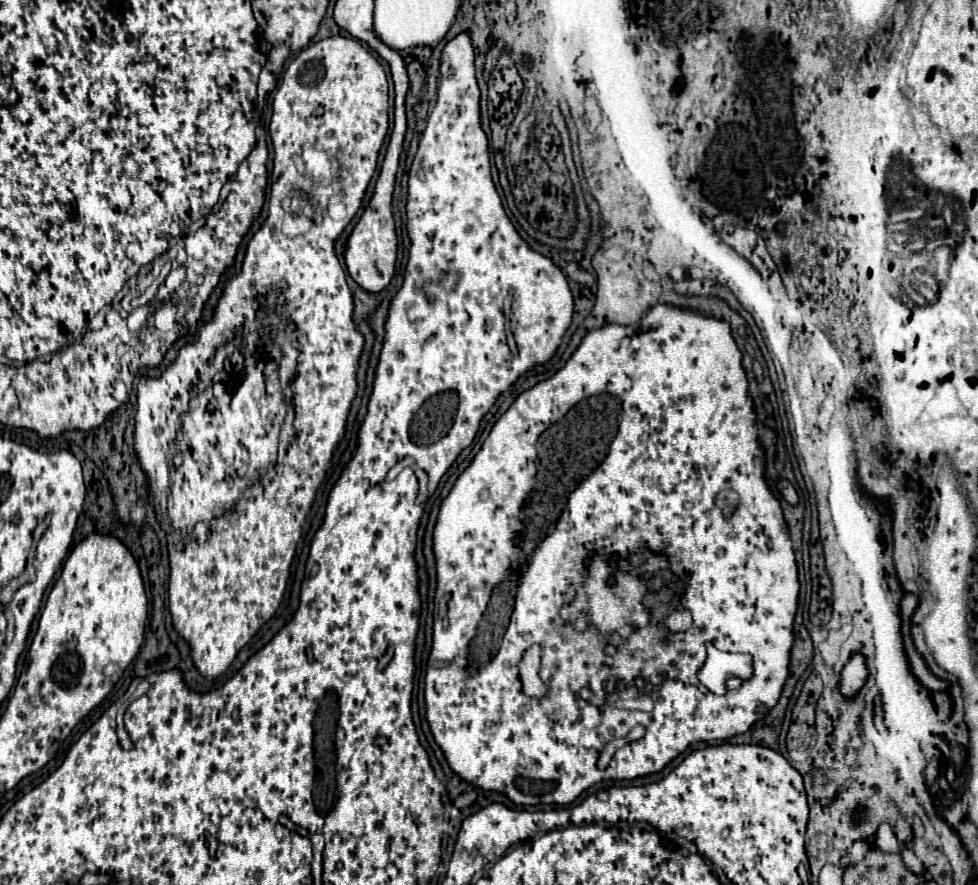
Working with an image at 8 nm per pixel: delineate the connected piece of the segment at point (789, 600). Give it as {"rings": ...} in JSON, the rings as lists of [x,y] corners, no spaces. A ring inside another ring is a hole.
{"rings":[[[658,303],[658,305],[650,307],[650,309],[644,313],[644,317],[640,319],[640,323],[638,323],[638,325],[606,323],[606,325],[602,325],[602,327],[598,327],[598,329],[592,329],[592,331],[588,331],[588,333],[584,335],[582,343],[576,347],[576,351],[572,353],[572,357],[566,361],[566,365],[564,365],[562,369],[558,369],[550,379],[546,379],[546,381],[542,381],[542,383],[536,383],[532,389],[528,389],[528,391],[520,393],[520,395],[516,397],[516,401],[508,407],[508,411],[506,411],[506,413],[504,413],[504,415],[494,423],[494,427],[492,427],[492,431],[490,431],[488,439],[482,443],[480,451],[476,453],[476,457],[472,459],[472,463],[464,469],[464,473],[456,479],[456,483],[454,483],[454,487],[450,489],[448,497],[442,501],[440,511],[438,511],[438,519],[436,519],[436,525],[434,525],[434,533],[432,533],[432,549],[434,549],[434,557],[436,557],[436,597],[434,597],[432,651],[430,651],[430,659],[428,659],[430,663],[428,663],[428,667],[426,667],[426,677],[424,677],[424,699],[426,699],[426,721],[428,721],[428,725],[430,725],[430,731],[432,731],[432,735],[434,735],[434,741],[436,741],[436,743],[438,743],[438,747],[442,749],[442,753],[444,753],[444,757],[446,757],[446,761],[448,761],[450,769],[452,769],[452,771],[454,771],[462,781],[472,783],[472,785],[476,785],[478,789],[504,793],[504,795],[506,795],[514,805],[530,805],[530,807],[532,807],[532,805],[538,805],[538,803],[546,803],[546,805],[550,805],[550,803],[556,803],[556,805],[570,805],[570,803],[574,803],[574,801],[582,795],[582,791],[586,791],[590,785],[596,785],[596,783],[600,783],[600,781],[606,781],[606,779],[614,779],[614,781],[632,781],[632,779],[636,779],[636,777],[644,777],[644,775],[660,773],[660,771],[662,771],[662,769],[664,769],[664,767],[666,767],[674,757],[678,757],[678,755],[680,755],[688,745],[692,745],[692,743],[698,743],[698,741],[726,741],[726,739],[730,739],[730,737],[734,737],[734,735],[746,733],[746,731],[748,731],[748,729],[750,729],[750,727],[752,727],[760,717],[764,717],[772,707],[776,707],[776,703],[778,703],[778,699],[780,699],[780,693],[782,693],[782,687],[784,687],[784,683],[786,683],[786,679],[788,679],[790,651],[792,651],[792,645],[794,645],[794,617],[796,617],[796,611],[798,611],[800,581],[798,581],[798,565],[796,565],[796,555],[794,555],[794,549],[792,549],[792,539],[790,539],[790,533],[788,533],[788,525],[786,525],[786,519],[784,519],[784,515],[782,515],[780,501],[774,497],[774,493],[772,493],[772,489],[770,489],[770,485],[768,485],[768,481],[766,481],[764,473],[766,473],[766,457],[764,457],[764,449],[762,449],[760,439],[758,439],[756,409],[754,409],[754,401],[752,401],[750,391],[748,391],[748,377],[746,377],[746,371],[744,371],[744,367],[742,367],[742,353],[740,353],[740,349],[738,349],[738,345],[736,345],[736,341],[734,341],[734,337],[732,337],[732,327],[730,327],[730,323],[726,323],[724,319],[710,317],[710,315],[706,315],[706,313],[698,311],[698,309],[682,309],[682,307],[674,307],[674,305]],[[604,435],[614,435],[614,439],[612,439],[612,443],[610,443],[610,447],[608,447],[608,453],[604,453]],[[722,489],[732,489],[732,491],[736,491],[736,493],[740,495],[740,499],[742,499],[742,503],[738,503],[736,511],[734,511],[728,519],[724,517],[724,513],[722,513],[722,511],[716,507],[716,503],[714,503],[716,495],[718,495]],[[642,543],[644,543],[646,547],[650,547],[650,549],[656,549],[656,551],[660,551],[660,549],[662,549],[662,551],[666,551],[666,553],[670,555],[672,569],[676,569],[676,571],[680,571],[680,573],[684,573],[684,571],[686,571],[686,573],[690,573],[690,583],[692,583],[692,585],[690,585],[690,589],[688,589],[688,593],[686,593],[686,597],[684,597],[684,603],[692,609],[692,615],[694,615],[694,617],[690,615],[690,609],[682,605],[681,597],[674,600],[674,611],[670,613],[670,601],[676,597],[676,593],[664,585],[664,579],[665,584],[677,590],[679,594],[682,594],[682,592],[688,587],[689,583],[687,579],[676,576],[674,571],[670,569],[668,557],[666,555],[655,553],[645,548],[645,555],[628,557],[630,553],[637,552]],[[598,554],[602,554],[605,559],[608,559],[608,564],[614,564],[614,562],[616,562],[615,570],[608,579],[607,577],[612,572],[612,568],[610,565],[607,565],[602,556],[597,556]],[[616,571],[628,571],[627,586],[622,585],[618,587],[618,583],[616,583],[616,581],[612,581]],[[647,609],[652,611],[654,621],[662,621],[662,619],[670,613],[670,615],[662,621],[662,625],[664,625],[664,629],[666,629],[666,635],[664,635],[660,629],[658,629],[658,631],[644,629],[645,627],[652,625],[652,623],[650,623],[651,616]],[[596,631],[606,639],[606,643],[604,643],[604,653],[606,653],[606,655],[614,655],[614,653],[618,653],[618,645],[610,643],[610,637],[612,637],[612,635],[618,635],[618,637],[620,637],[620,641],[628,641],[628,639],[630,639],[626,649],[624,649],[624,647],[620,647],[620,653],[614,657],[614,663],[612,666],[606,663],[606,657],[604,657],[604,655],[600,655],[600,651],[602,651],[602,637],[600,637]],[[534,643],[542,643],[542,649],[544,649],[539,676],[542,681],[550,687],[550,695],[546,697],[544,701],[522,695],[522,683],[520,683],[518,663],[522,661],[522,655],[526,653],[526,649],[528,649],[528,647],[532,647]],[[704,643],[716,643],[716,647],[718,647],[718,649],[722,649],[722,651],[748,653],[748,655],[752,657],[752,671],[754,671],[754,673],[752,673],[752,677],[750,677],[750,679],[736,679],[736,677],[732,677],[732,679],[728,681],[728,689],[726,689],[726,693],[724,693],[724,695],[716,695],[716,693],[708,691],[708,689],[700,683],[700,679],[698,679],[698,671],[700,671],[698,661],[702,661],[702,649],[704,649]],[[642,691],[652,691],[650,695],[652,695],[652,699],[654,699],[654,709],[652,709],[650,713],[644,713],[644,711],[630,711],[630,709],[620,709],[620,707],[612,707],[612,705],[608,705],[610,701],[614,701],[614,695],[616,695],[616,699],[628,699],[628,697],[638,697],[638,693],[642,693]],[[610,739],[613,739],[612,748],[603,748],[602,750],[604,743],[606,743],[606,741],[610,741]]]}

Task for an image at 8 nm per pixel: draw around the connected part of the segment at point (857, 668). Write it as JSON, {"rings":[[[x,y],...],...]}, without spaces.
{"rings":[[[854,649],[848,657],[848,663],[842,667],[840,673],[840,695],[846,701],[856,699],[858,691],[864,687],[866,679],[868,679],[868,671],[866,671],[866,655],[862,653],[862,649]]]}

